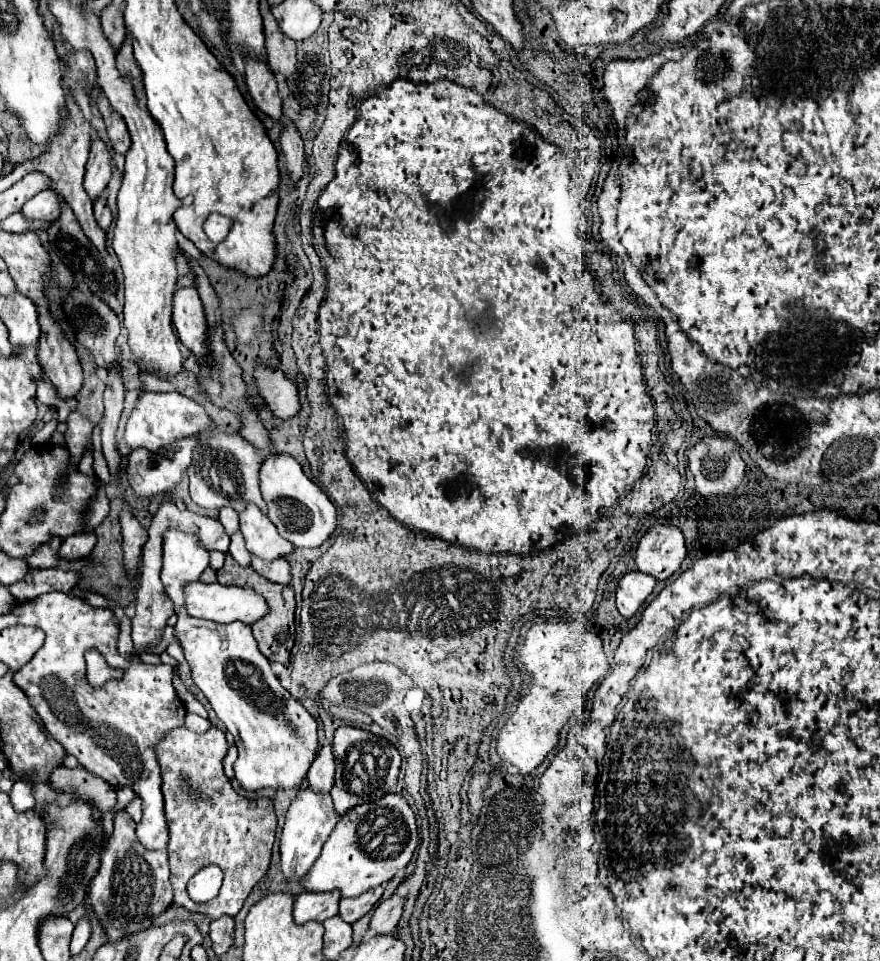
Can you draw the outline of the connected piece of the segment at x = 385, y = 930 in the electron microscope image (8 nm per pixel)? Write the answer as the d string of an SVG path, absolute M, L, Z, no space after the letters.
M392 895L388 897L386 901L380 901L378 907L374 909L374 915L372 915L372 921L370 921L370 927L380 933L380 935L390 935L394 933L398 921L400 921L400 915L402 915L402 907L404 907L404 897L400 895Z

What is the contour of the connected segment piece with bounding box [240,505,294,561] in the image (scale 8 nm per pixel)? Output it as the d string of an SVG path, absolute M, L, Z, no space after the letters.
M254 505L246 507L240 515L240 531L246 539L246 549L260 559L274 561L294 553L292 543L286 541L274 523Z

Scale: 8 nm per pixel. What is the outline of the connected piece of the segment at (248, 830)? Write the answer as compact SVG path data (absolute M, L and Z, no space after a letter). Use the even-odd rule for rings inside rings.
M186 727L174 729L156 747L164 777L162 793L170 835L168 853L172 885L176 887L174 901L188 911L206 913L210 919L218 919L222 915L234 917L242 909L252 887L268 871L276 831L272 799L258 797L258 801L248 801L232 789L222 765L226 753L226 737L216 727L212 727L206 735L196 735ZM210 863L224 869L222 891L206 903L194 903L186 893L186 883L198 869Z

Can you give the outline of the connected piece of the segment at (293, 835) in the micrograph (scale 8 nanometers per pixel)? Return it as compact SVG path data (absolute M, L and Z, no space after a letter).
M312 787L298 791L296 799L288 807L286 823L284 823L282 837L280 837L280 855L282 855L284 877L296 881L310 871L310 867L314 865L314 861L318 859L318 855L322 851L322 845L326 843L328 835L332 833L332 829L336 827L338 821L340 821L340 815L332 807L330 793L318 793Z

